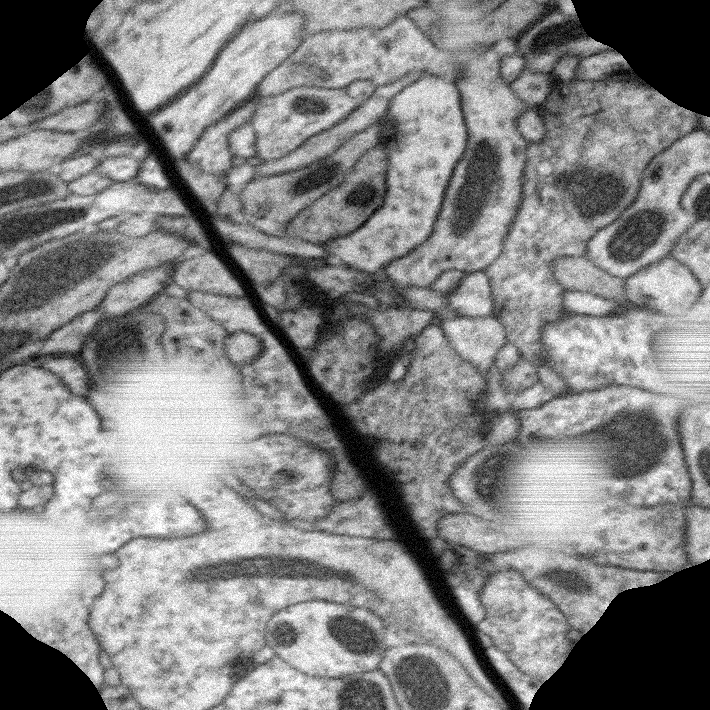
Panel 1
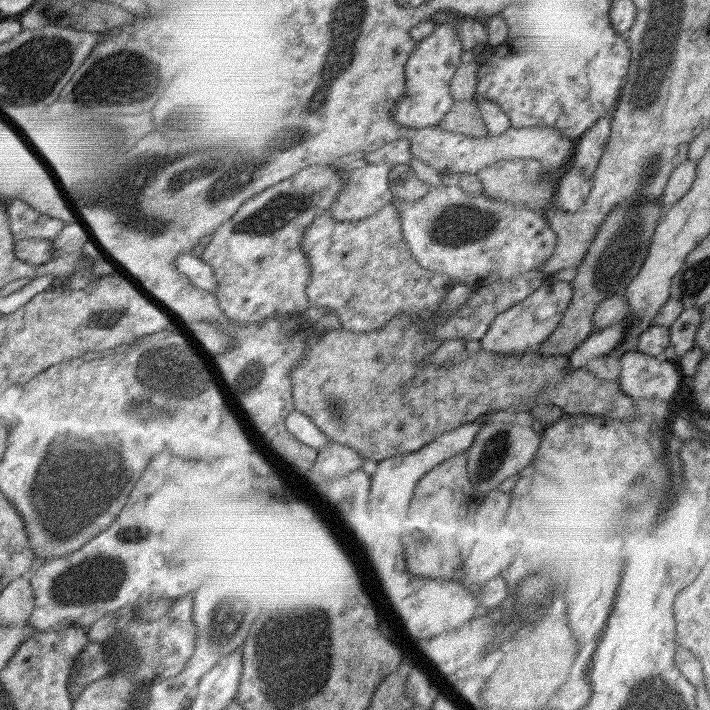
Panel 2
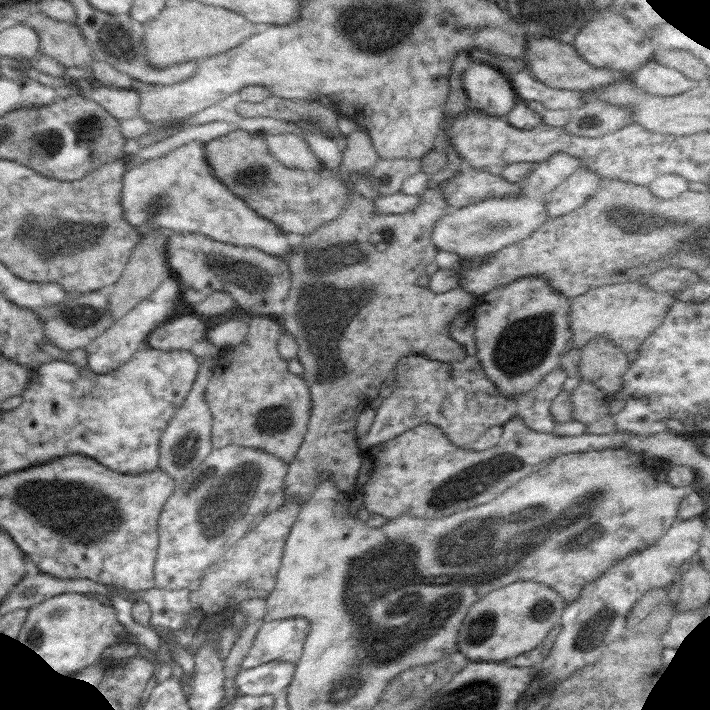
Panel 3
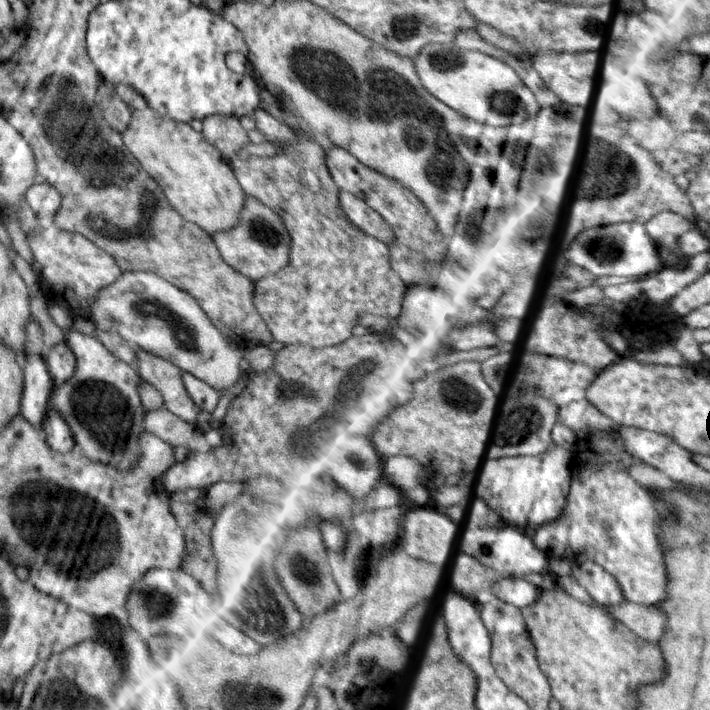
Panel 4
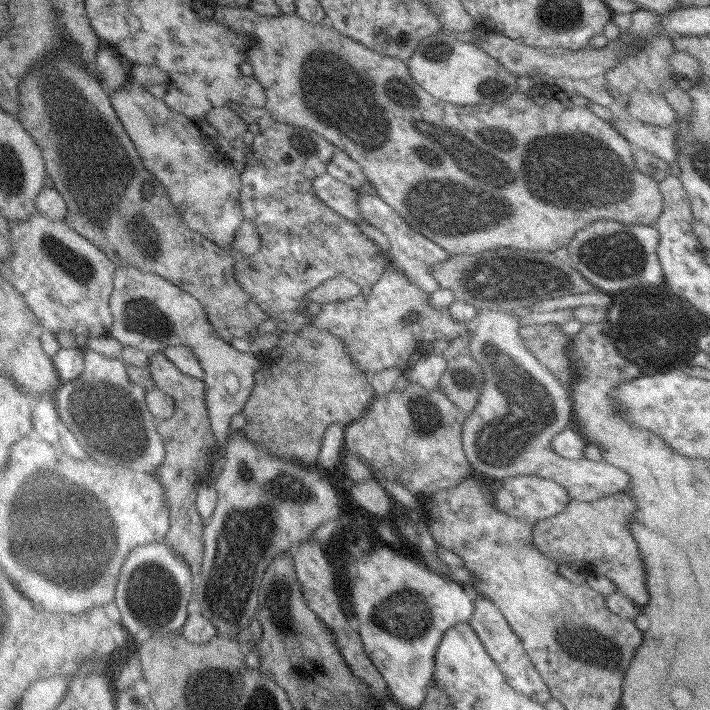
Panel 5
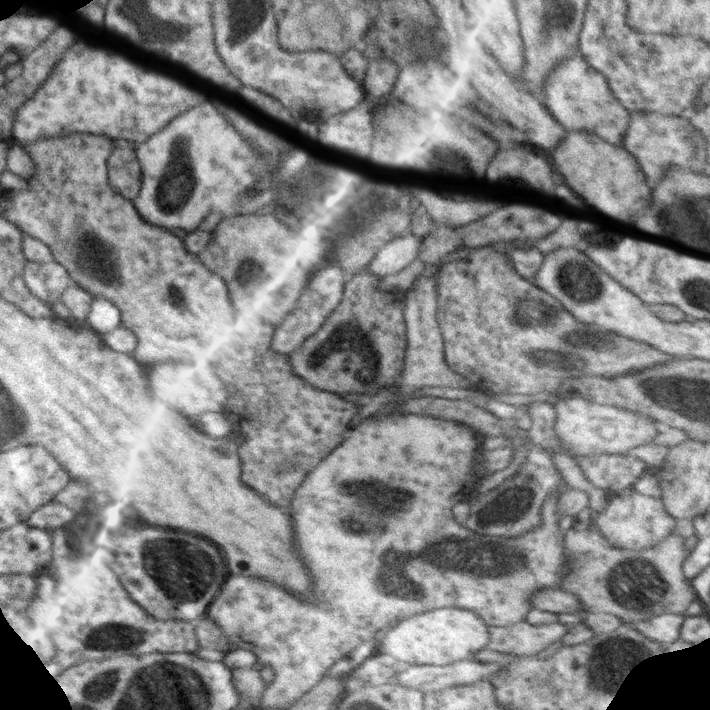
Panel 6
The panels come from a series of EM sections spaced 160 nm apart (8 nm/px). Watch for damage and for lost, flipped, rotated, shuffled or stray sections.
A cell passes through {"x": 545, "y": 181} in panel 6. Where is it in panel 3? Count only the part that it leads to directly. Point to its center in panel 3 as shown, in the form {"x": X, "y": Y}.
{"x": 632, "y": 155}

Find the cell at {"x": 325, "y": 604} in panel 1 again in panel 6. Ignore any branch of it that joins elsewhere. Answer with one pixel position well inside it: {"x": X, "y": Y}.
{"x": 441, "y": 636}

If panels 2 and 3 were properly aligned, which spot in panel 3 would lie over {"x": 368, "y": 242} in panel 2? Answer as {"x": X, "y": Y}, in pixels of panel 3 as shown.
{"x": 464, "y": 409}

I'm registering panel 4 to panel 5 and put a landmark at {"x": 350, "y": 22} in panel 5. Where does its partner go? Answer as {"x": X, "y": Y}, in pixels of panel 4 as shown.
{"x": 333, "y": 11}

